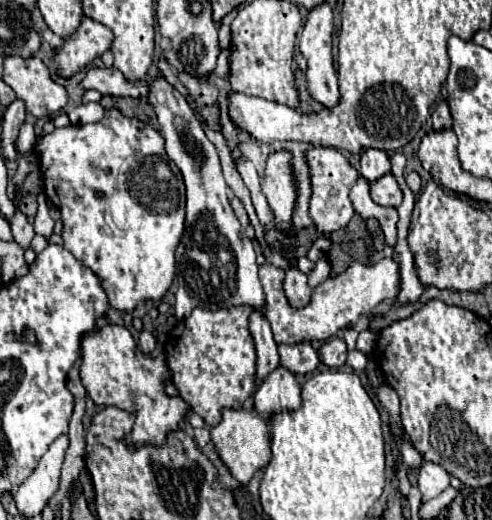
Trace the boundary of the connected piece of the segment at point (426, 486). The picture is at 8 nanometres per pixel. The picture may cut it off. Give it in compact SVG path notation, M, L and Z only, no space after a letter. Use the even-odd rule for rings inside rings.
M422 463L418 475L418 489L422 491L422 501L428 501L440 495L450 485L450 475L442 465L436 463Z

